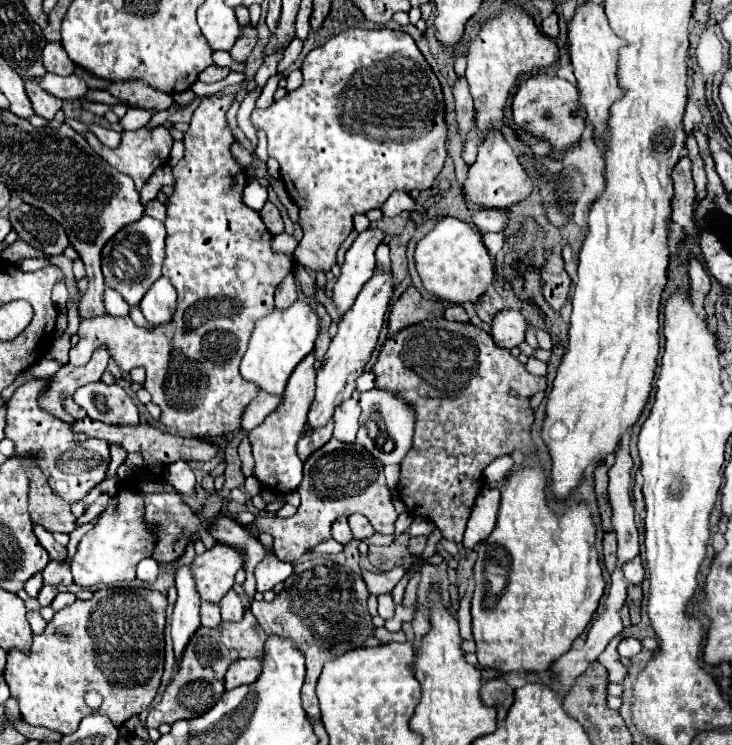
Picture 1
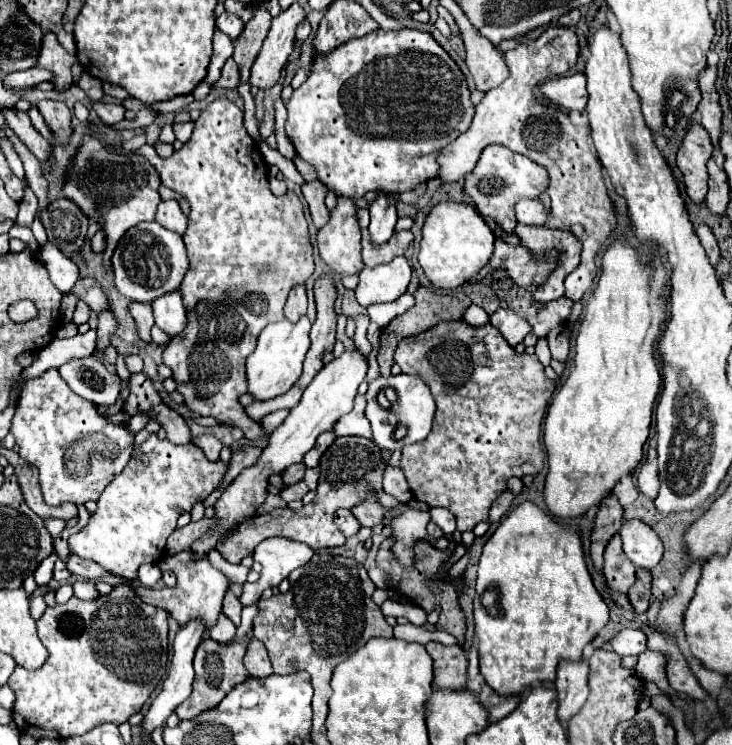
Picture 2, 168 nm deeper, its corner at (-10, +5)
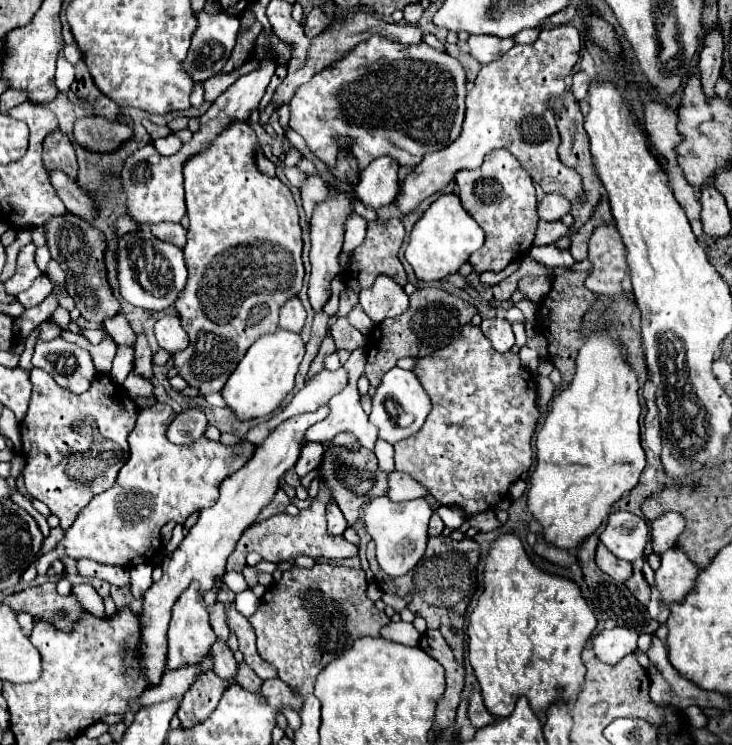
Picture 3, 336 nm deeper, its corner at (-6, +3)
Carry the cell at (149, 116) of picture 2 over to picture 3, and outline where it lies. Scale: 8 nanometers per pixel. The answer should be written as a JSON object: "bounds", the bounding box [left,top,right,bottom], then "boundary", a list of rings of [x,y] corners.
{"bounds":[73,116,133,153],"boundary":[[[90,116],[75,121],[73,135],[77,145],[87,151],[113,153],[133,137],[133,129],[123,123],[109,123],[103,117]]]}

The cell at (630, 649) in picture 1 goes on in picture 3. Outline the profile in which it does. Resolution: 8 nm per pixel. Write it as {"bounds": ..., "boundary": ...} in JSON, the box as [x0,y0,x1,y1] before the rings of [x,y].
{"bounds":[593,627,639,665],"boundary":[[[625,627],[603,629],[593,639],[593,651],[595,651],[597,659],[601,659],[603,663],[615,665],[625,655],[629,655],[637,649],[637,637],[639,635],[633,629],[625,629]]]}

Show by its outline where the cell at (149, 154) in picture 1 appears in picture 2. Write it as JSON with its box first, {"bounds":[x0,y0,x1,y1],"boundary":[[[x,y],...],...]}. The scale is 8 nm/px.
{"bounds":[173,121,193,141],"boundary":[[[189,121],[189,123],[173,123],[173,131],[175,131],[175,137],[179,141],[187,141],[191,137],[191,131],[193,131],[193,121]]]}

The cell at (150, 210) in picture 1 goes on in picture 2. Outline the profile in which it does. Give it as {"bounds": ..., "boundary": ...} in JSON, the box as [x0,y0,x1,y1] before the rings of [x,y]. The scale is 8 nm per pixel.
{"bounds":[155,199,187,235],"boundary":[[[171,199],[171,201],[161,201],[159,209],[157,209],[157,217],[155,217],[163,227],[183,235],[183,231],[187,229],[187,217],[183,215],[179,201]]]}

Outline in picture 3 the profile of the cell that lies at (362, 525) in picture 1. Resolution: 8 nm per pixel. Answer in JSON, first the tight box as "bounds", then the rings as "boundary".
{"bounds":[319,443,389,525],"boundary":[[[331,443],[323,445],[323,463],[319,467],[319,479],[331,489],[333,499],[339,503],[345,519],[349,525],[353,525],[359,519],[359,511],[365,503],[369,503],[373,497],[379,497],[379,493],[385,493],[389,483],[387,471],[379,471],[377,457],[369,449],[347,449],[347,447],[335,447]]]}

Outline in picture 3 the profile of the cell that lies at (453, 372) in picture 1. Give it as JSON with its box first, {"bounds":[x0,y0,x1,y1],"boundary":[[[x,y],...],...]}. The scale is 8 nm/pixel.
{"bounds":[395,323,539,517],"boundary":[[[471,323],[463,327],[457,341],[417,361],[415,373],[429,393],[433,409],[417,433],[395,445],[395,469],[421,481],[441,505],[455,505],[469,517],[493,509],[507,495],[509,485],[531,467],[531,437],[539,419],[535,403],[537,387],[531,373],[521,367],[517,353],[495,351],[481,329]]]}

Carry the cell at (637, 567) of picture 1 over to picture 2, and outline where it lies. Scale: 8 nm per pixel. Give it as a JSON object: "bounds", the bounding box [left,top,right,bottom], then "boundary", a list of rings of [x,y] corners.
{"bounds":[619,519,663,569],"boundary":[[[631,519],[621,527],[619,535],[623,541],[623,551],[635,567],[653,569],[661,561],[663,543],[645,523]]]}

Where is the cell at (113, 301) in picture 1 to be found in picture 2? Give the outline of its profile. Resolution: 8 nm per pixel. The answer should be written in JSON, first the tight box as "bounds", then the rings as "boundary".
{"bounds":[129,303,153,343],"boundary":[[[129,303],[129,311],[139,325],[139,337],[145,342],[151,343],[151,327],[153,327],[151,305],[149,303]]]}

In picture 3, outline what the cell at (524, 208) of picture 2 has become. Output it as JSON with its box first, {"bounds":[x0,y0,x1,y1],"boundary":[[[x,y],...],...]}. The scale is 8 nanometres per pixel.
{"bounds":[537,193,571,221],"boundary":[[[549,193],[543,197],[543,201],[539,203],[537,207],[537,213],[539,213],[539,219],[545,219],[545,221],[557,221],[561,219],[563,215],[567,215],[571,209],[569,201],[565,197],[561,197],[559,193]]]}

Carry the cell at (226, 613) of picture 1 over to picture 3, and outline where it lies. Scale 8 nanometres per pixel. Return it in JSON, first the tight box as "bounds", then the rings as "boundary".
{"bounds":[207,603,229,641],"boundary":[[[215,603],[215,605],[207,607],[207,613],[209,613],[211,629],[213,629],[213,633],[217,635],[217,639],[219,639],[219,641],[227,641],[229,629],[227,629],[227,615],[225,615],[223,603]]]}

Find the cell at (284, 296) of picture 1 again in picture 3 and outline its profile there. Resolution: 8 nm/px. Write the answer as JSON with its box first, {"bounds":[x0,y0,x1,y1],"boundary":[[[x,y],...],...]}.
{"bounds":[279,297,305,333],"boundary":[[[293,297],[291,301],[287,301],[279,313],[279,327],[285,331],[293,331],[293,333],[301,333],[303,325],[305,325],[305,309],[301,305],[301,301],[297,297]]]}

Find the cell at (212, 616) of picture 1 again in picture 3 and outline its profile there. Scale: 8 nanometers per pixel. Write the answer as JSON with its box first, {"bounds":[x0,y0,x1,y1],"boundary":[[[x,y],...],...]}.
{"bounds":[211,641,237,685],"boundary":[[[215,641],[215,645],[211,647],[211,655],[213,655],[213,663],[215,663],[215,675],[221,677],[223,681],[227,681],[229,685],[235,683],[235,675],[237,675],[237,663],[233,659],[233,653],[227,649],[227,645],[223,641]]]}

